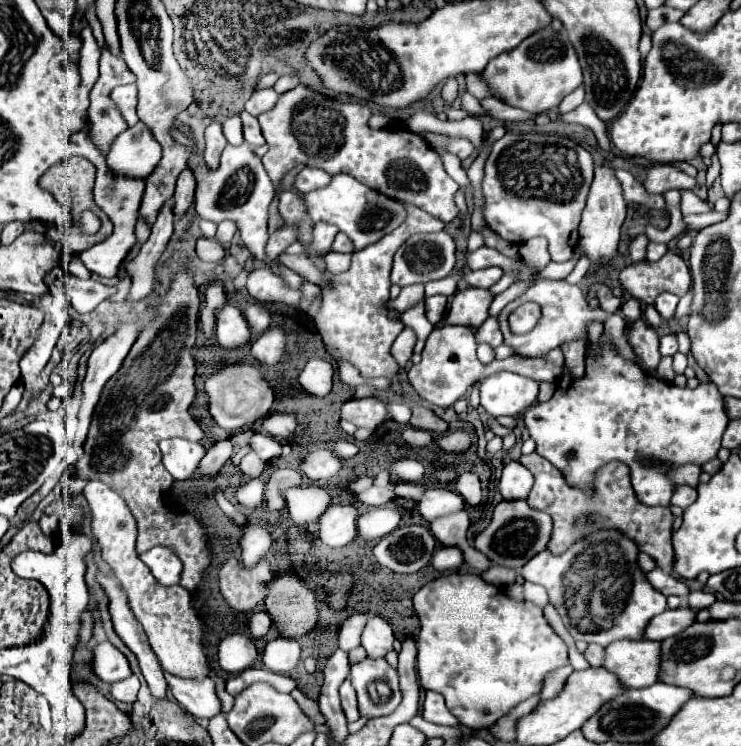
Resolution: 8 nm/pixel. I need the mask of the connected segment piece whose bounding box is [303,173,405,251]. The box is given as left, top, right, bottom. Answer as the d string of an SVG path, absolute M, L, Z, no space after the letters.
M343 173L333 175L327 187L305 193L303 203L307 207L307 215L311 217L313 225L317 225L319 221L325 221L325 223L339 227L353 241L353 251L361 251L367 245L379 241L381 237L391 233L397 225L401 225L405 219L405 211L399 201L389 199L369 189L367 185L359 183L355 177L343 175Z

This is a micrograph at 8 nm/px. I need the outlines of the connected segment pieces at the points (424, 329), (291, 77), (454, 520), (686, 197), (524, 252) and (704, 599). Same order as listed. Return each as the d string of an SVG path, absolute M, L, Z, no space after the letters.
M419 301L415 306L401 314L401 321L405 326L412 328L417 336L415 353L421 353L425 341L433 329L425 315L425 302Z
M287 73L287 75L283 75L283 77L275 83L273 89L275 89L277 93L285 93L285 91L297 87L297 85L299 85L299 77L297 77L295 73Z
M457 511L457 513L445 515L445 517L437 517L435 521L431 521L429 529L441 545L455 545L455 547L461 547L463 551L467 549L467 553L473 551L465 539L465 531L469 529L469 517L465 511Z
M681 191L681 211L683 211L683 215L703 213L703 211L707 211L707 203L701 201L693 191Z
M533 237L525 241L523 245L519 245L519 255L527 265L535 263L535 271L541 271L551 261L549 251L547 251L547 239L543 237Z
M693 591L693 593L689 595L689 605L691 605L691 607L697 607L697 609L705 609L705 607L713 605L715 601L717 601L715 595L709 593L709 591Z

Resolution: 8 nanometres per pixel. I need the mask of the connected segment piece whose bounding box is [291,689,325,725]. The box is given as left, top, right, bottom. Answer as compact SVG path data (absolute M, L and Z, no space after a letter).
M295 689L293 693L291 693L291 697L301 705L301 709L313 719L313 721L317 721L317 725L323 725L323 715L319 713L319 705L317 705L317 701L313 701L313 699L309 699L303 691L299 691L299 689Z

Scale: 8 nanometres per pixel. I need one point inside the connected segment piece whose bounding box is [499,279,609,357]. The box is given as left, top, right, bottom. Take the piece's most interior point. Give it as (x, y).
(564, 311)

